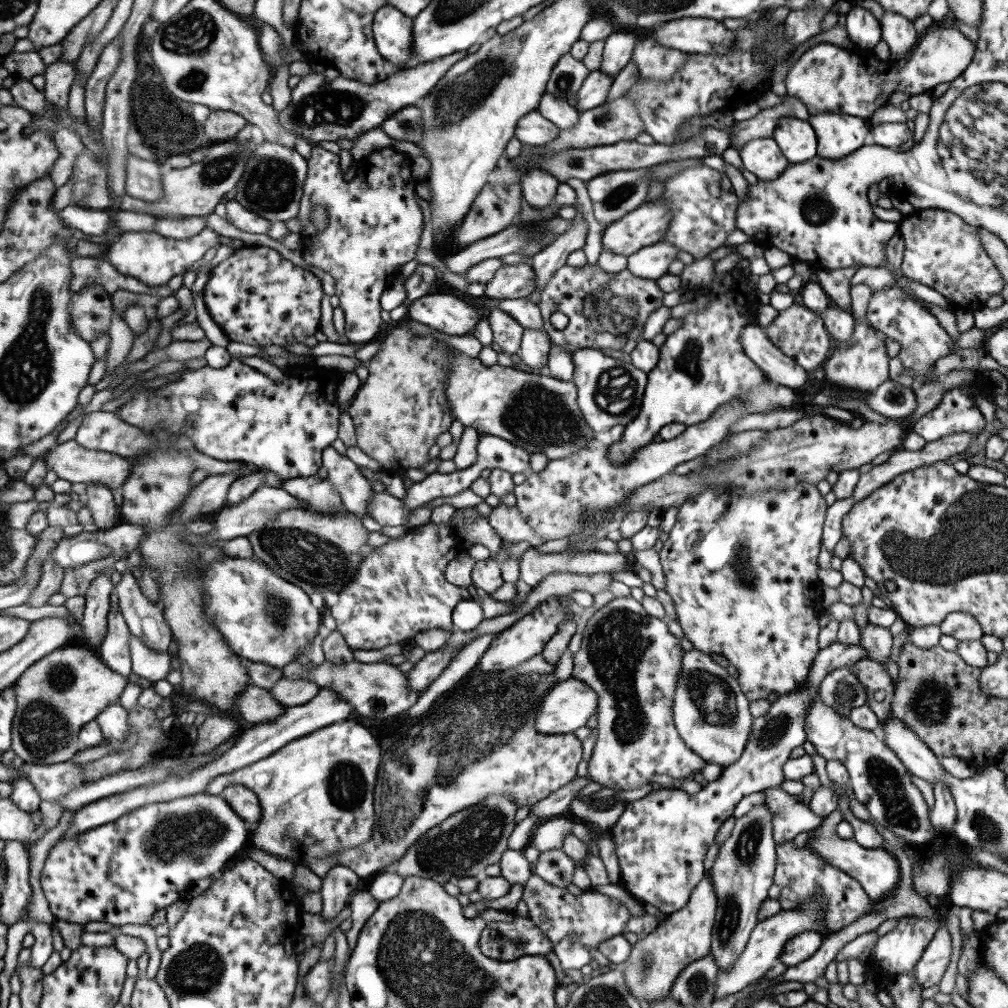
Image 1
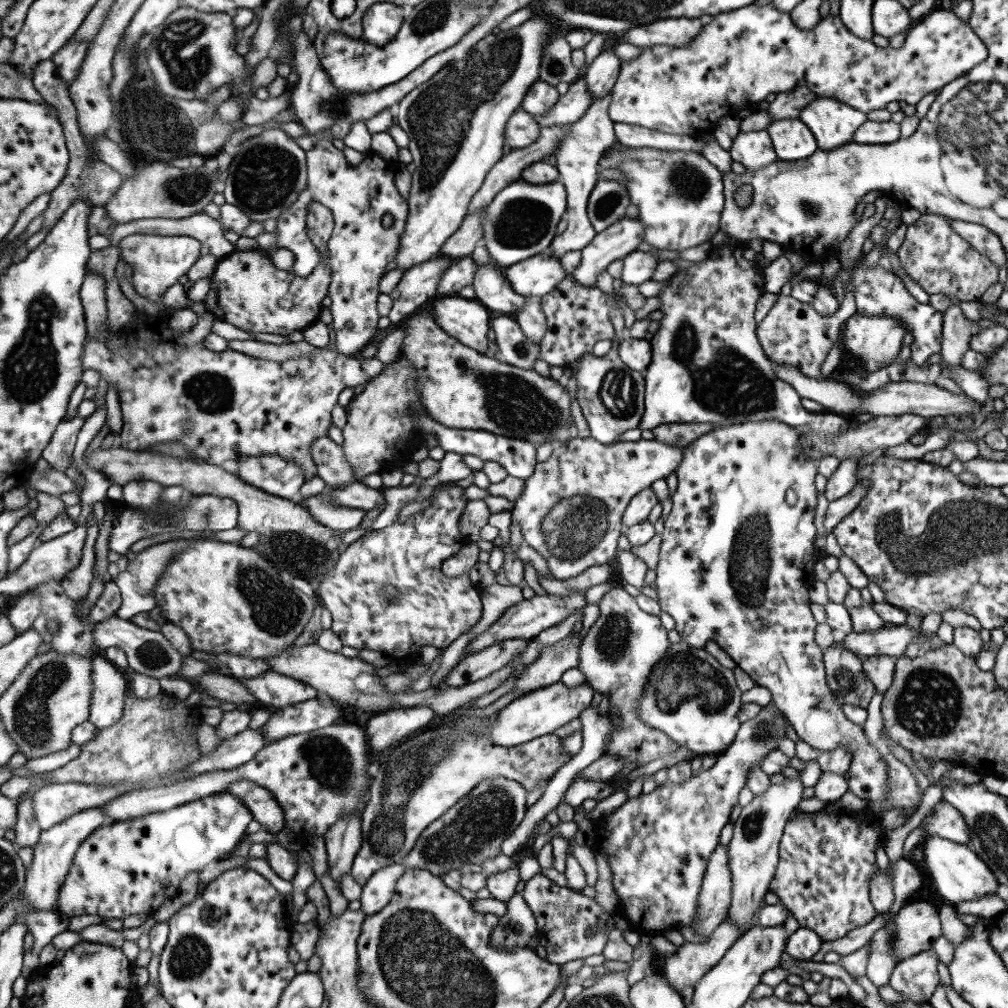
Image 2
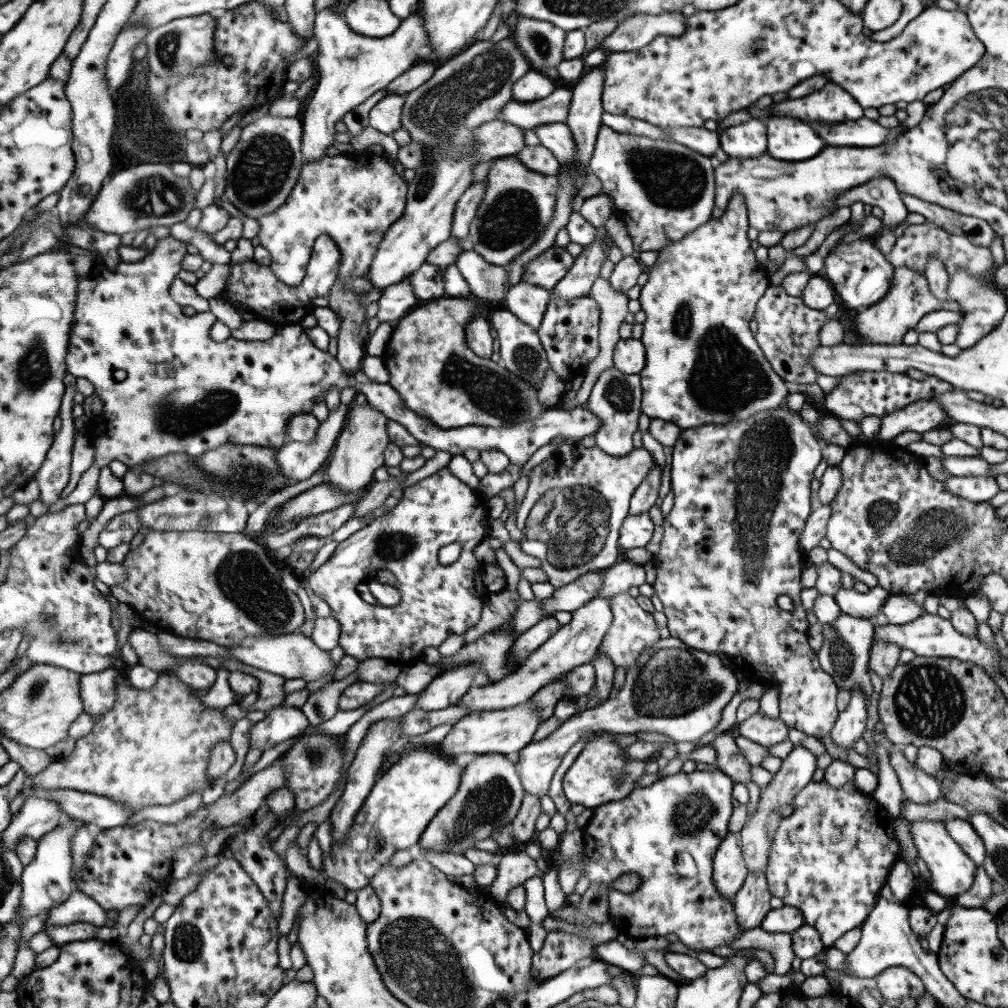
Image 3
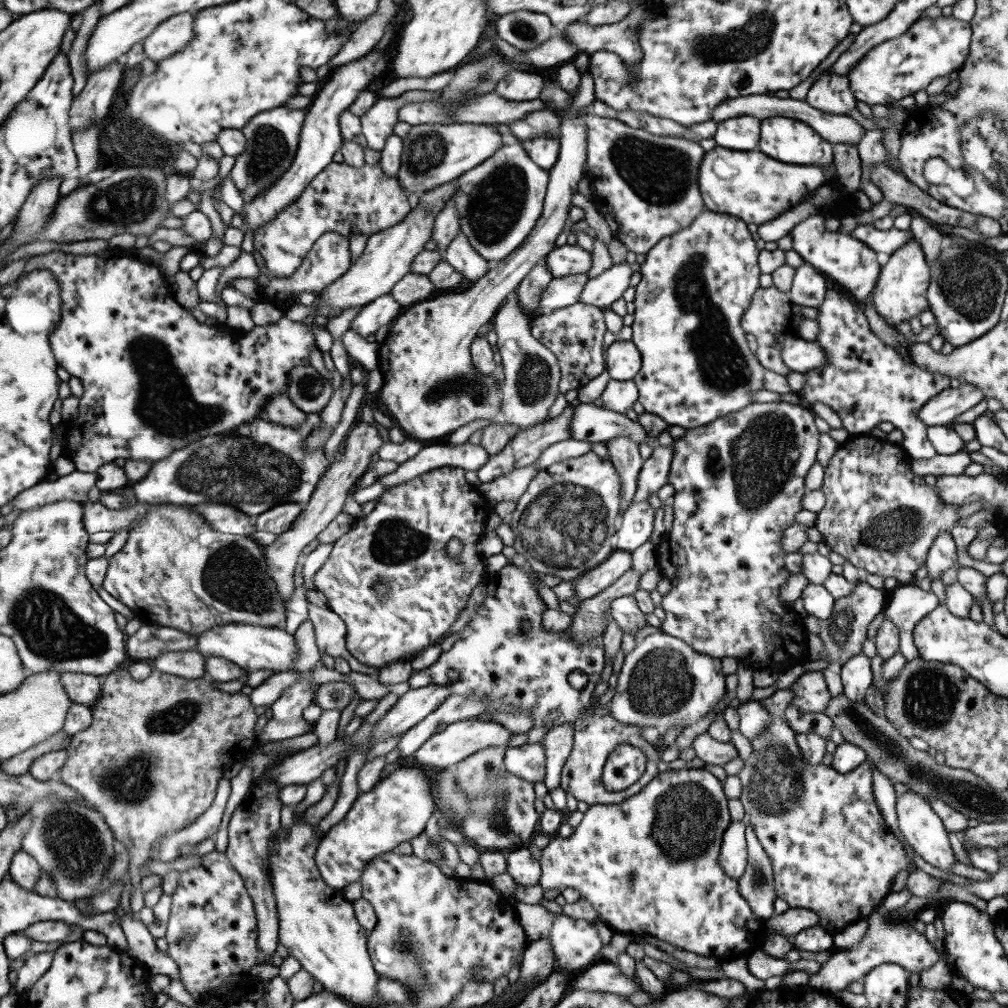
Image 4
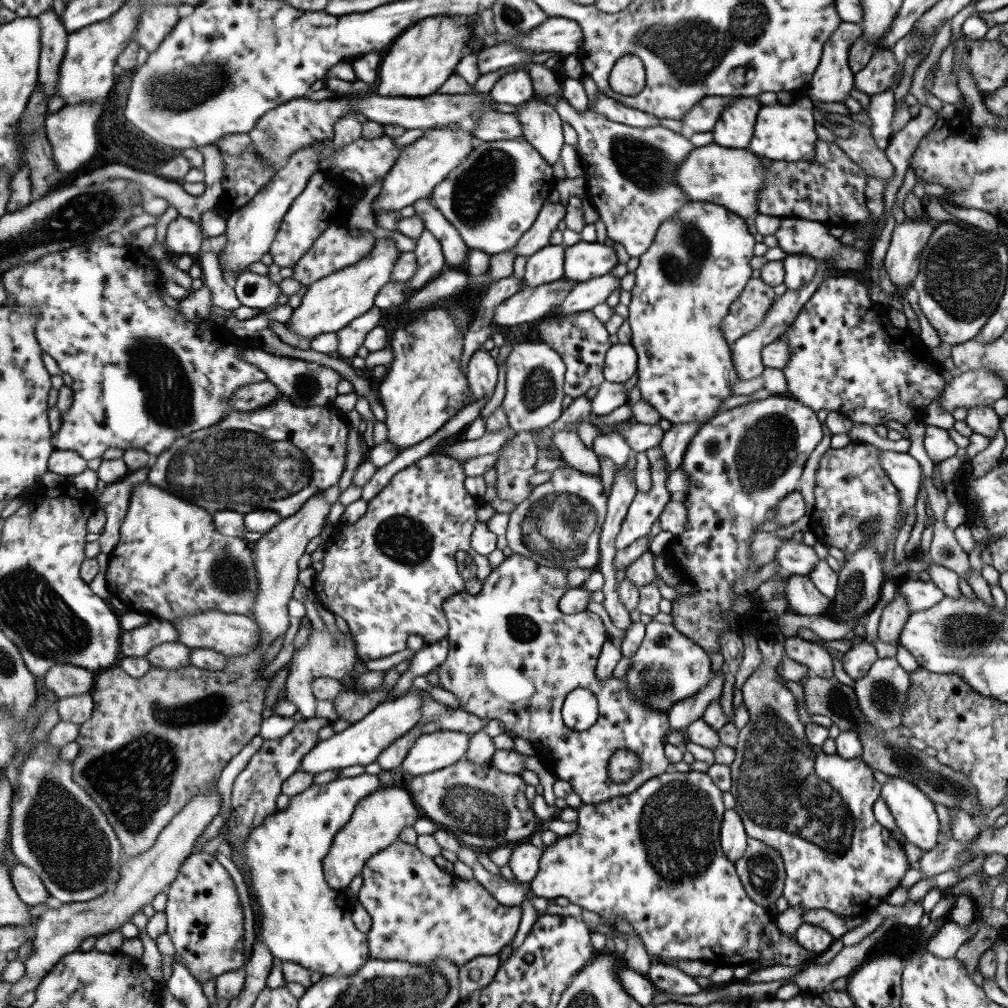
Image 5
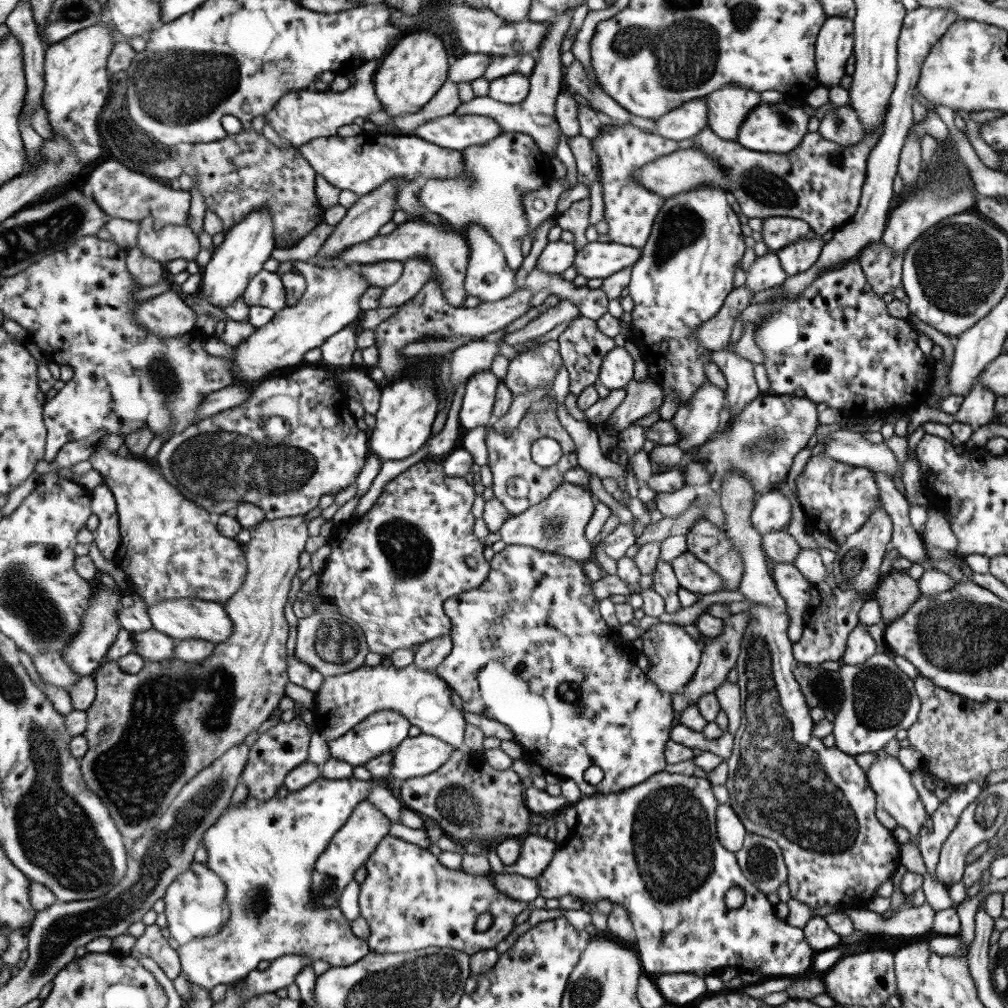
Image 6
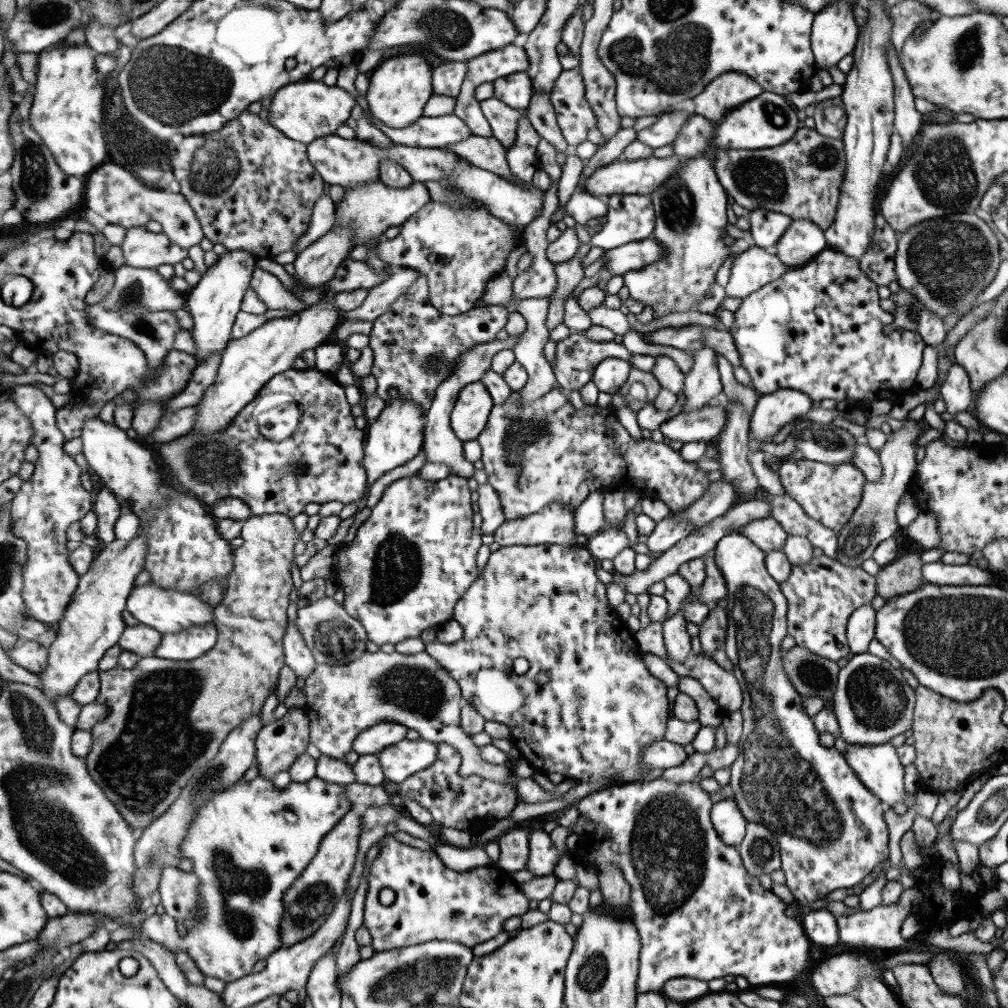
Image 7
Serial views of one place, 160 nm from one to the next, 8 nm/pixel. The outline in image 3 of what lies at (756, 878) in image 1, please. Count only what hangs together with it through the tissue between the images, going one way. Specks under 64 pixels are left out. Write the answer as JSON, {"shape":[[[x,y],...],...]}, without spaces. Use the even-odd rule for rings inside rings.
{"shape":[[[793,747],[787,757],[781,760],[779,769],[772,774],[772,779],[761,788],[754,811],[744,820],[738,831],[738,843],[748,872],[764,872],[768,861],[769,844],[772,841],[778,820],[782,819],[779,808],[792,802],[794,794],[799,792],[811,781],[811,774],[815,772],[815,755],[804,747]]]}

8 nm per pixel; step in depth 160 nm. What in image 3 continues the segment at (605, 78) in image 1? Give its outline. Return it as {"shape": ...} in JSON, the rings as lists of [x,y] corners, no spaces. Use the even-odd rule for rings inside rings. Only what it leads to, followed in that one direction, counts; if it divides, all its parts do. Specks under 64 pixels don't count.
{"shape":[[[566,86],[557,87],[553,92],[533,102],[517,102],[510,100],[501,107],[495,120],[509,122],[520,129],[533,129],[551,123],[563,123],[569,111],[572,89]]]}

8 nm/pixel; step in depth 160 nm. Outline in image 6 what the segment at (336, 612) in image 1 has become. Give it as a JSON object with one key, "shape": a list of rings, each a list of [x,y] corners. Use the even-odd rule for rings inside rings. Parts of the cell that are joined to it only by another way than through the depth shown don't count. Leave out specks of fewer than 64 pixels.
{"shape":[[[429,456],[421,459],[415,465],[399,474],[396,478],[389,481],[382,490],[382,493],[375,504],[360,519],[346,523],[343,527],[336,527],[334,536],[329,541],[330,554],[328,561],[319,574],[317,589],[323,592],[323,598],[338,607],[338,611],[345,616],[352,618],[357,624],[362,626],[366,634],[368,645],[371,652],[376,652],[382,656],[390,655],[399,648],[411,648],[417,644],[422,645],[433,638],[442,637],[445,632],[449,632],[449,621],[444,610],[444,603],[447,599],[455,597],[467,590],[478,589],[483,581],[486,580],[489,572],[490,563],[483,560],[481,550],[483,546],[473,535],[473,516],[471,516],[471,504],[473,504],[473,489],[463,480],[463,477],[450,477],[443,474],[440,459],[430,459]],[[473,556],[476,560],[475,570],[467,568],[463,558]]]}

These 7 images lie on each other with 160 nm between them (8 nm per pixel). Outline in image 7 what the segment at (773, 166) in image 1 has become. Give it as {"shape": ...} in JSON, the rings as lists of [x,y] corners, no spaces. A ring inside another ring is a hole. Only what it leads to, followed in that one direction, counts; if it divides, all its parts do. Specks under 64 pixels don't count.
{"shape":[[[726,72],[714,78],[692,100],[694,114],[709,124],[719,123],[727,111],[751,100],[764,90],[752,78],[739,72]]]}

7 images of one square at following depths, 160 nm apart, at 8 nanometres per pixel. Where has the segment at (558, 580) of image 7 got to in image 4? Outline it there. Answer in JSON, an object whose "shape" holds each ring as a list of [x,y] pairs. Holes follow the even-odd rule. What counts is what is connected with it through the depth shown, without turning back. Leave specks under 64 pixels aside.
{"shape":[[[511,562],[507,563],[498,572],[489,576],[489,581],[485,584],[486,594],[483,602],[475,611],[471,621],[457,632],[457,640],[452,647],[441,652],[438,659],[428,667],[420,671],[412,671],[407,680],[409,688],[425,688],[429,685],[449,685],[447,680],[447,670],[455,670],[457,679],[450,683],[450,694],[464,694],[469,698],[476,699],[483,697],[490,708],[487,712],[509,712],[514,710],[527,711],[529,720],[533,721],[533,727],[551,724],[551,727],[569,723],[573,730],[573,744],[563,768],[560,772],[559,784],[565,792],[569,792],[576,801],[593,803],[617,803],[637,794],[650,780],[658,776],[657,760],[660,760],[661,748],[655,747],[649,742],[645,742],[640,736],[643,726],[623,724],[617,722],[610,713],[608,702],[602,707],[591,709],[592,703],[597,701],[594,693],[594,686],[598,682],[598,676],[604,666],[604,654],[601,634],[596,634],[586,644],[576,646],[570,640],[568,630],[559,632],[543,630],[541,626],[542,612],[547,609],[536,592],[536,585],[531,583],[529,575],[525,575],[519,567]],[[573,670],[580,670],[587,675],[586,684],[580,689],[573,689],[567,683],[567,676]],[[621,744],[638,748],[646,758],[644,771],[641,776],[631,785],[617,792],[607,792],[601,782],[602,766],[605,764],[609,753]]]}

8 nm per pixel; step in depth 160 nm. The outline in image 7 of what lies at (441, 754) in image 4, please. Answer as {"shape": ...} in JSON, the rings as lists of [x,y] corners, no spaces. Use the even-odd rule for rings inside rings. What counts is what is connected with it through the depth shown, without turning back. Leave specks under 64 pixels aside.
{"shape":[[[422,738],[403,740],[382,750],[379,756],[386,778],[401,784],[434,764],[437,760],[437,746]]]}

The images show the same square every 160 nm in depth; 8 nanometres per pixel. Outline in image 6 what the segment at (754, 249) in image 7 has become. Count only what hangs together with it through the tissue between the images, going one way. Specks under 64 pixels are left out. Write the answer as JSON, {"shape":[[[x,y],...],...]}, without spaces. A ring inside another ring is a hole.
{"shape":[[[771,251],[764,256],[755,256],[755,260],[745,274],[743,285],[748,291],[754,293],[780,286],[787,277],[779,260]]]}

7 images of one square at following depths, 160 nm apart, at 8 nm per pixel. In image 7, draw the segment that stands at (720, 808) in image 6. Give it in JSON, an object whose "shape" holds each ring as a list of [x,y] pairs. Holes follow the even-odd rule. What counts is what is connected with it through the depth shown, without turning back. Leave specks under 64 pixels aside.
{"shape":[[[731,798],[712,803],[710,821],[723,844],[736,847],[742,841],[746,820]]]}

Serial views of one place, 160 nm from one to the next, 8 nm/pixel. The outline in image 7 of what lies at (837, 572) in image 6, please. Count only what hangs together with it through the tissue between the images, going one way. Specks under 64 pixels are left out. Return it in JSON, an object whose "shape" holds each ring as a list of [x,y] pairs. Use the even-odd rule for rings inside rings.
{"shape":[[[906,418],[901,421],[903,427],[895,432],[891,431],[887,435],[887,441],[877,453],[881,466],[879,481],[875,483],[865,481],[857,509],[853,511],[849,521],[843,524],[841,531],[837,533],[836,540],[839,543],[834,559],[843,563],[843,566],[857,568],[863,560],[867,560],[871,556],[873,549],[879,542],[901,532],[896,523],[895,509],[901,496],[909,489],[914,479],[916,461],[913,443],[924,432],[919,429],[918,423],[926,423],[922,419],[918,422],[907,421]]]}

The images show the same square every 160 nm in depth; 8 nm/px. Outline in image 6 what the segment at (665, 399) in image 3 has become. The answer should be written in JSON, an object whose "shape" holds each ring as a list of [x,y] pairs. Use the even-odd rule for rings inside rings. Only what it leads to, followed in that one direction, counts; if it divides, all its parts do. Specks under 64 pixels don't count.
{"shape":[[[702,184],[664,199],[655,215],[649,238],[640,249],[641,258],[630,266],[630,281],[626,287],[634,303],[630,311],[629,346],[638,350],[647,368],[646,378],[661,387],[664,397],[672,390],[678,407],[694,396],[707,380],[703,366],[710,362],[710,351],[703,349],[692,334],[702,322],[715,316],[725,297],[734,289],[733,274],[746,248],[743,237],[747,232],[737,218],[728,192],[718,186]]]}

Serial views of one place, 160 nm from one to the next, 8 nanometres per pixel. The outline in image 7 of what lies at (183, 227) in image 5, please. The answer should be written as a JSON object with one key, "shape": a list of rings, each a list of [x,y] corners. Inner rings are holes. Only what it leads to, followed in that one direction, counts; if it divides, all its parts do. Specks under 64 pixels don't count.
{"shape":[[[145,226],[127,229],[123,250],[125,262],[135,268],[157,269],[163,264],[174,266],[189,257],[189,249],[177,245],[163,230],[155,233]]]}

